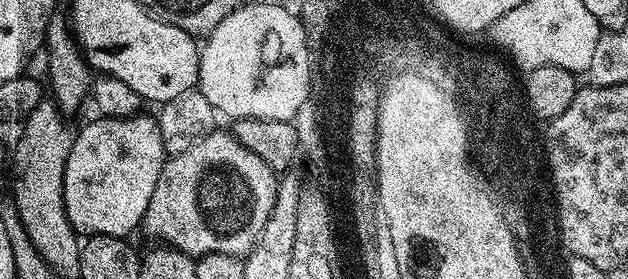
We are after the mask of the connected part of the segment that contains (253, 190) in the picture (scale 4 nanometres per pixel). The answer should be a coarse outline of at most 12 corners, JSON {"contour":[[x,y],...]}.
{"contour":[[218,128],[166,157],[143,231],[244,256],[278,175]]}

